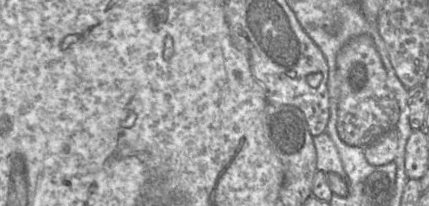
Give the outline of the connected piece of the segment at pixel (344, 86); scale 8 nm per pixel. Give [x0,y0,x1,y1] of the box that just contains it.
[337,35,400,148]

